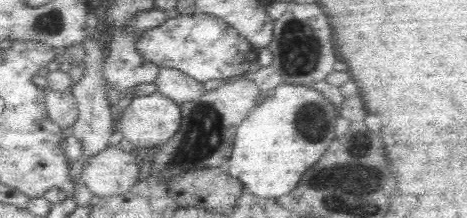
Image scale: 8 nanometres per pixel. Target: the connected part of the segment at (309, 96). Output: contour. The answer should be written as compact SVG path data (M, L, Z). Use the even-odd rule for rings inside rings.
M281 82L277 88L268 90L261 104L237 128L234 148L225 167L228 174L239 180L243 187L254 196L266 199L277 199L292 192L300 182L302 174L314 166L329 144L335 139L335 126L338 118L334 105L320 92L307 85L296 85Z

